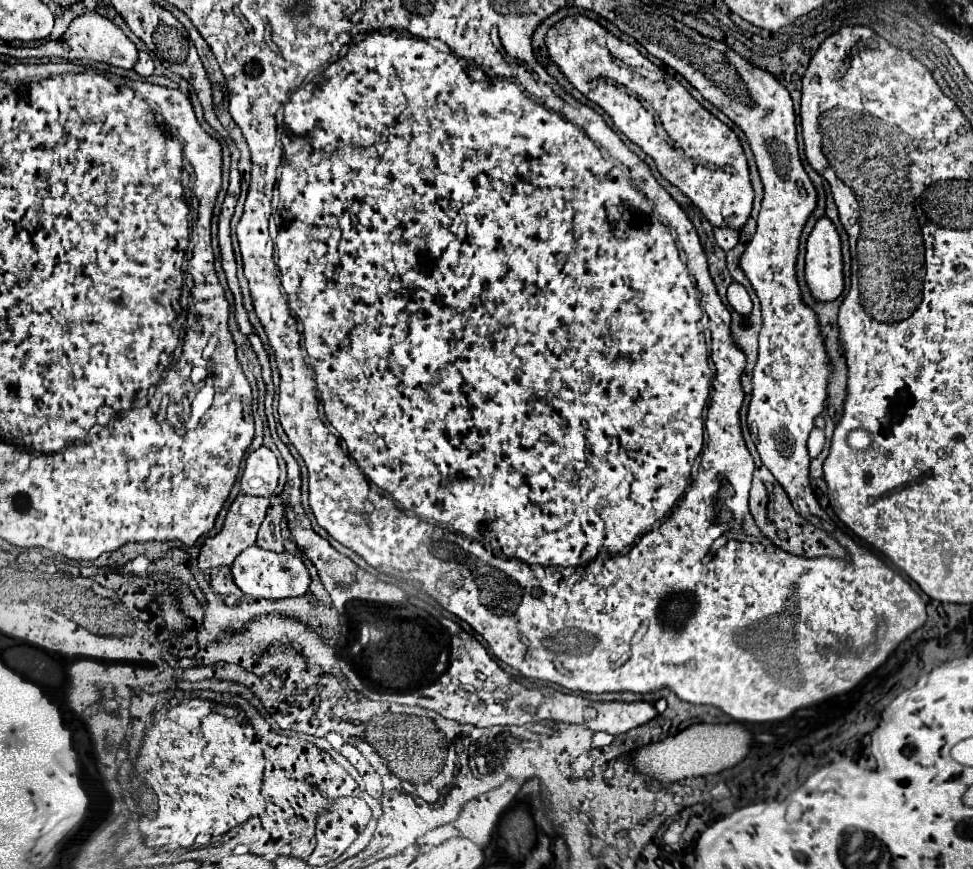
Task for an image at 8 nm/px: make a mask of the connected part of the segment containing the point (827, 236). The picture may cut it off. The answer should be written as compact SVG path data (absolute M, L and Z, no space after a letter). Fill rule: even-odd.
M823 216L813 226L807 238L807 254L805 254L805 282L811 296L819 302L833 302L843 292L843 262L841 262L841 240L833 222Z

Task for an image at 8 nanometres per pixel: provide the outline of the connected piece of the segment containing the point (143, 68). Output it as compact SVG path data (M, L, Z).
M139 52L139 60L135 62L133 70L139 74L139 76L151 76L153 74L153 60L147 52Z

